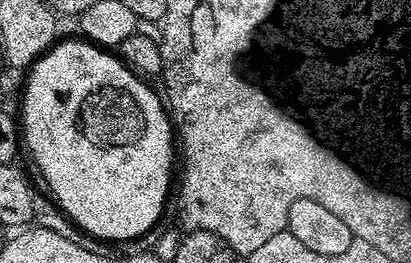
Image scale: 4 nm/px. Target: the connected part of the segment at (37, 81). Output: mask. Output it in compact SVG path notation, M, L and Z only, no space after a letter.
M83 39L68 40L57 43L48 49L27 73L28 85L24 88L24 124L22 120L22 140L28 143L28 152L36 163L38 171L44 175L48 188L58 207L65 213L77 228L87 235L99 237L101 241L128 240L132 232L144 232L148 224L156 220L164 212L164 203L168 200L168 183L172 180L172 148L174 152L174 125L166 111L165 105L147 88L145 81L133 72L119 55L105 50Z

